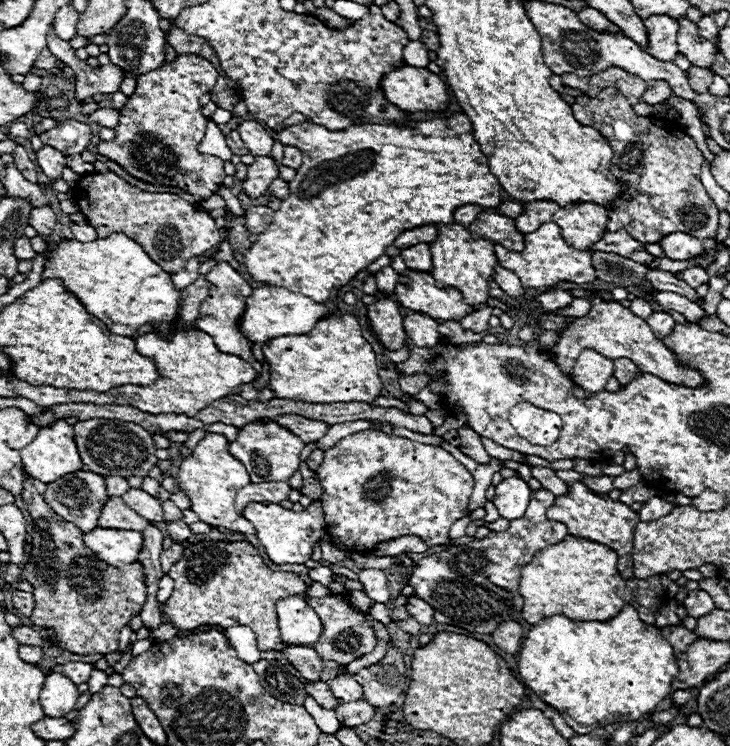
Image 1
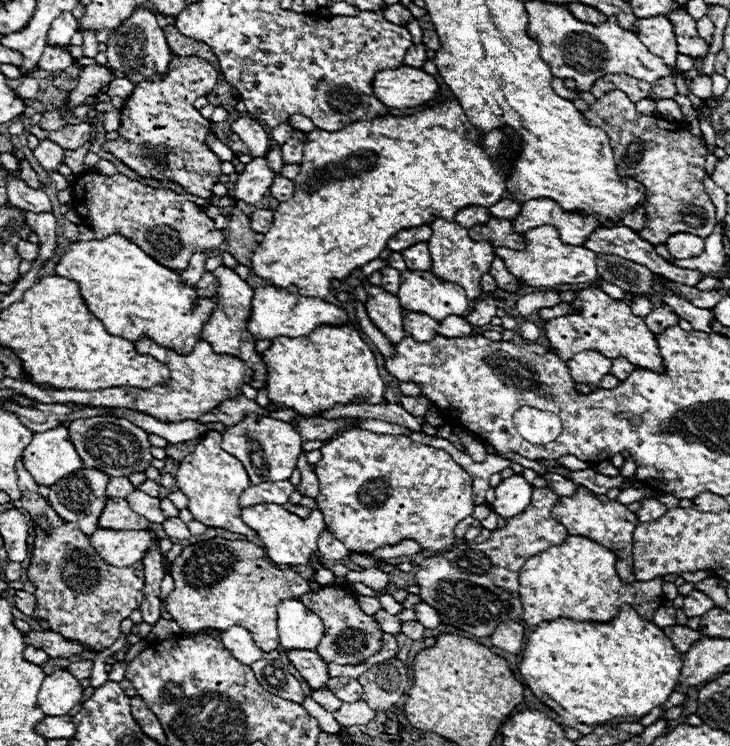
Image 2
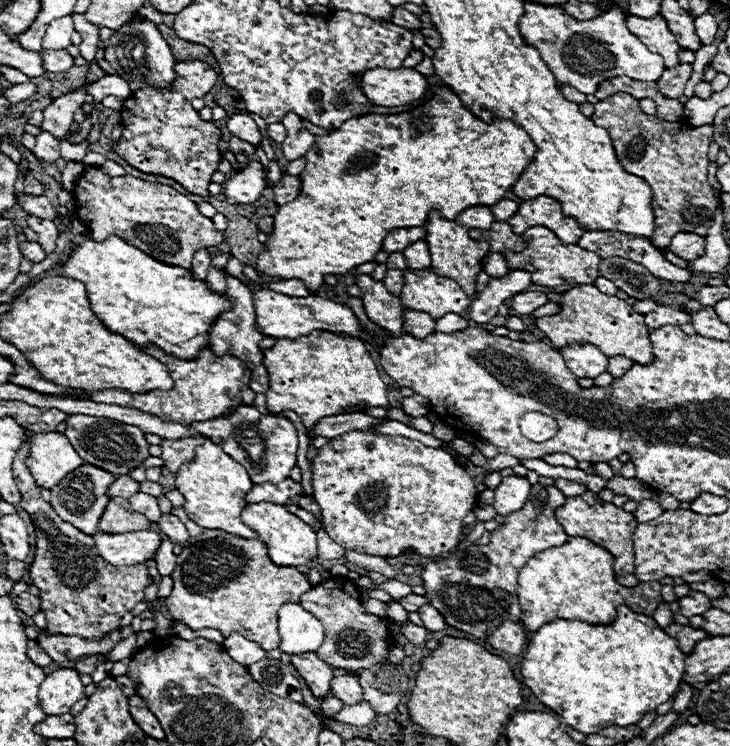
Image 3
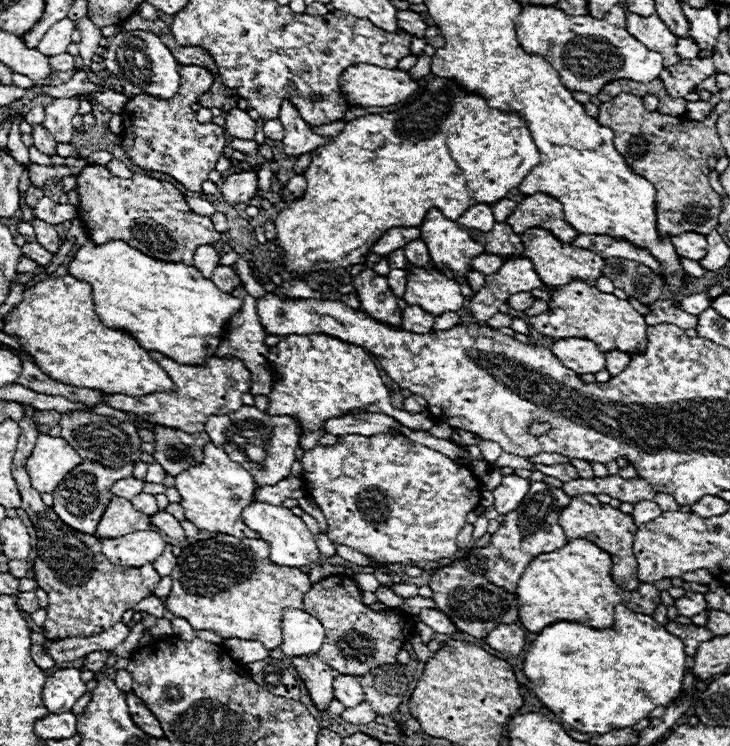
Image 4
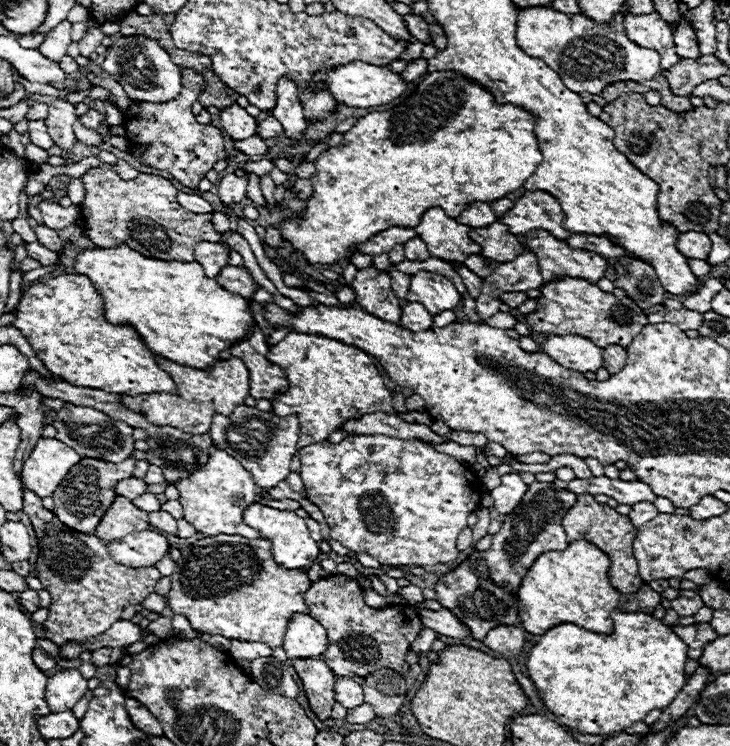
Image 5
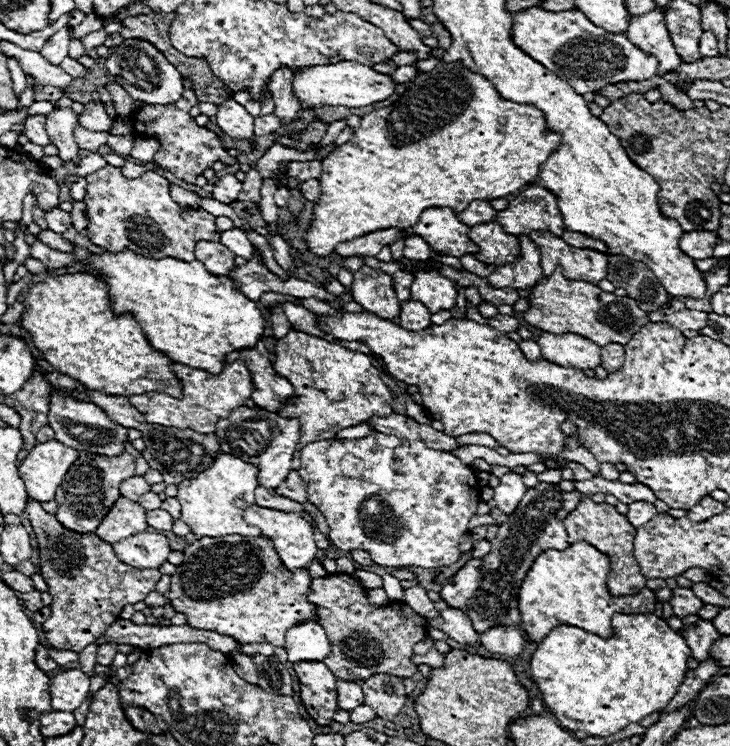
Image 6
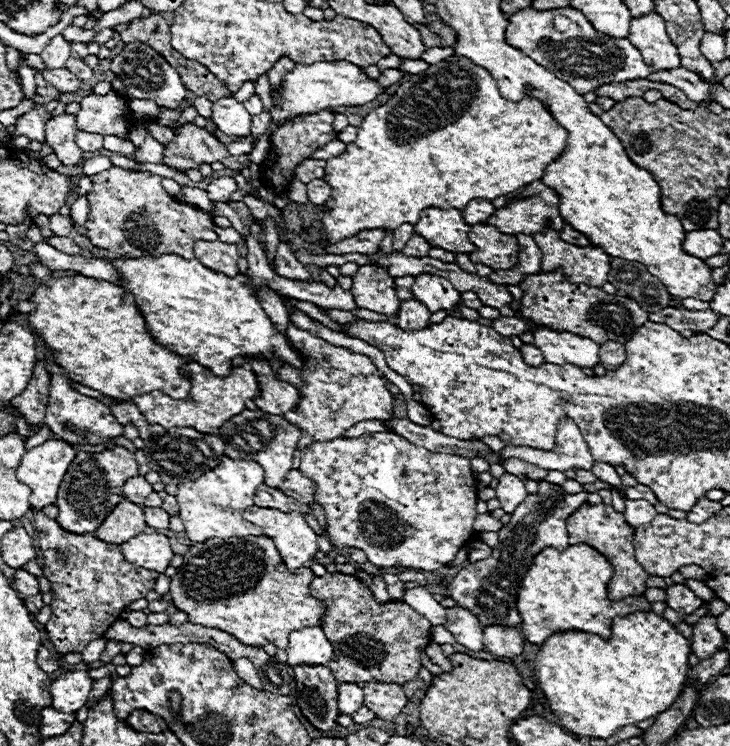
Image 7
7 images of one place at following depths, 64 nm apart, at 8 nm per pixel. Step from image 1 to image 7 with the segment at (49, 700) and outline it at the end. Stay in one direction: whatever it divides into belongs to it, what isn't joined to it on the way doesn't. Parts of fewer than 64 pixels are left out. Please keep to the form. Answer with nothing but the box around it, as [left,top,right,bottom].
[52,672,92,712]

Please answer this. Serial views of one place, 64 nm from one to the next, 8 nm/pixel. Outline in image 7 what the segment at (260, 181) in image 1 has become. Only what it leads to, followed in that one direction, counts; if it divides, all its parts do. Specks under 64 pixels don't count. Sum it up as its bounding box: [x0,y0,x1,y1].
[206,176,238,202]

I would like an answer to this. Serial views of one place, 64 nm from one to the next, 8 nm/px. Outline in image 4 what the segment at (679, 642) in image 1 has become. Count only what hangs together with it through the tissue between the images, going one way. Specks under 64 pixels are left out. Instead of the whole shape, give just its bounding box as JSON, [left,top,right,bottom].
[666,622,714,656]

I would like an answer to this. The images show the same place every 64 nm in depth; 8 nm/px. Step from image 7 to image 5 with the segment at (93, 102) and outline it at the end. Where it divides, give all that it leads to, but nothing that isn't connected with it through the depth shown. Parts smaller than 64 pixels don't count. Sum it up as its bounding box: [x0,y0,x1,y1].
[80,108,102,130]

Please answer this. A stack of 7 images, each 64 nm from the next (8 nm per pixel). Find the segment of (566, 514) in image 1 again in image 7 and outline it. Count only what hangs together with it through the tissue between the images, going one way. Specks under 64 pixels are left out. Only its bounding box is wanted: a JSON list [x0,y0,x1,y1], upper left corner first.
[566,504,648,600]

